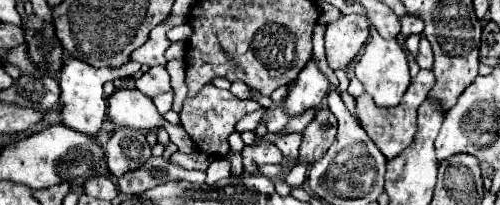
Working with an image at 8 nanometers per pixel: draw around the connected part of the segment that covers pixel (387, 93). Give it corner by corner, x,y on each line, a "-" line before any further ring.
373,33
371,41
365,45
361,59
355,65
355,77
363,83
365,91
373,97
375,105
379,105
379,107
399,105
399,101
401,101
401,97
409,85
407,57
395,39
383,39
377,33

